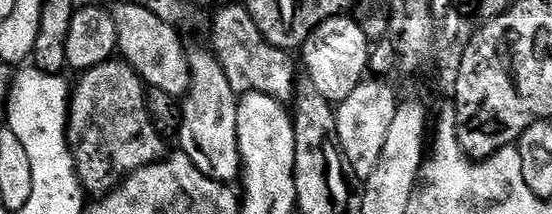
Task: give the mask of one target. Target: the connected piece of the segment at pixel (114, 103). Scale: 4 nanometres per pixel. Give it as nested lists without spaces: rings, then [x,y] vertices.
[[[121,58],[105,60],[100,66],[88,69],[77,78],[78,85],[76,83],[73,85],[69,98],[66,140],[70,144],[71,154],[77,164],[82,187],[91,197],[101,198],[113,188],[117,188],[136,170],[154,164],[167,155],[167,141],[158,133],[156,126],[152,126],[148,118],[147,85],[131,64]]]

